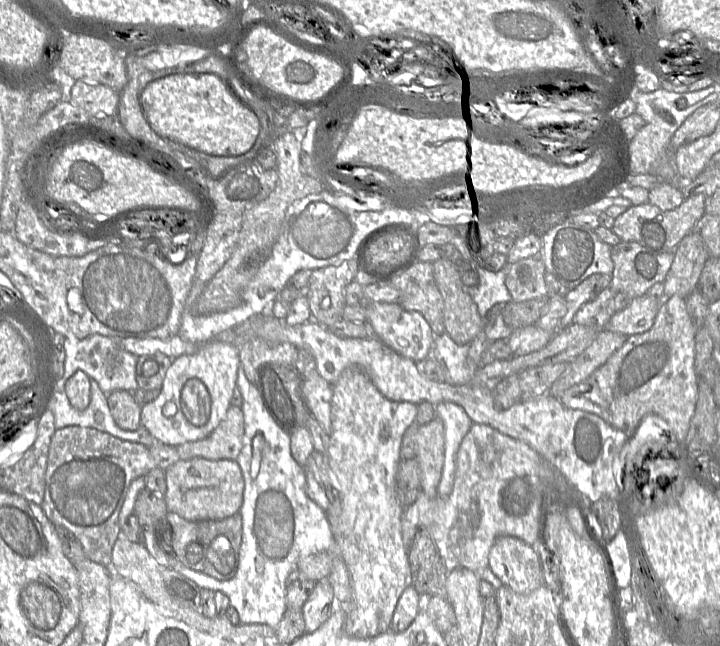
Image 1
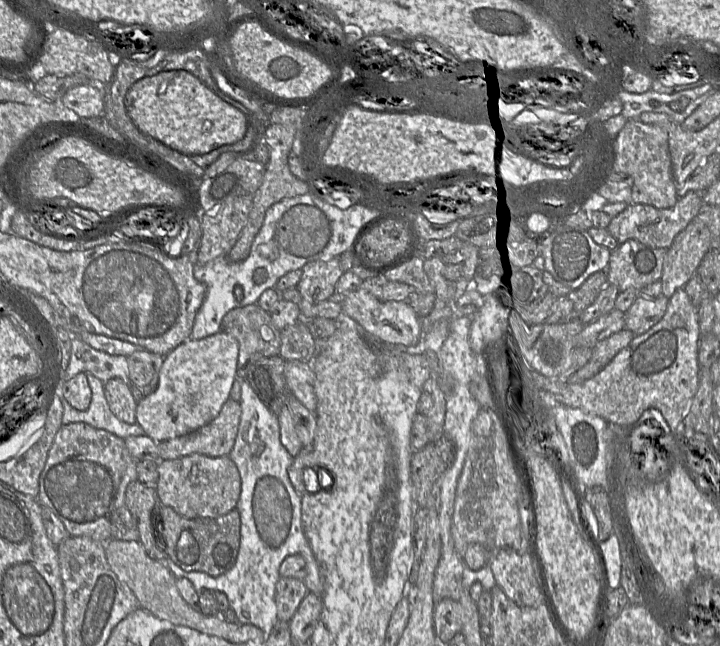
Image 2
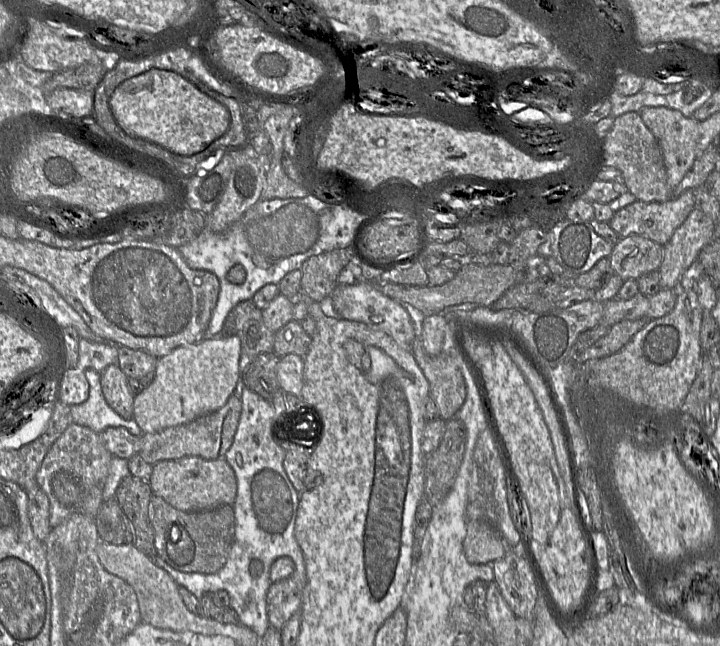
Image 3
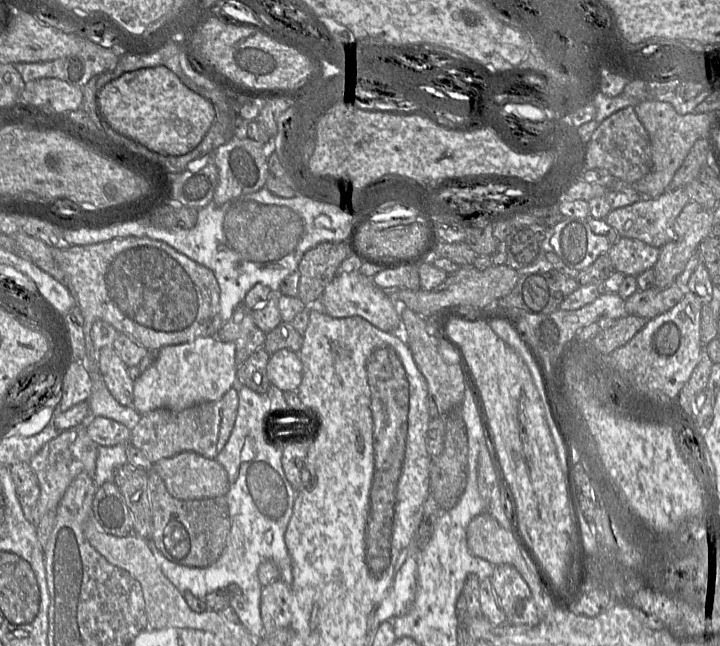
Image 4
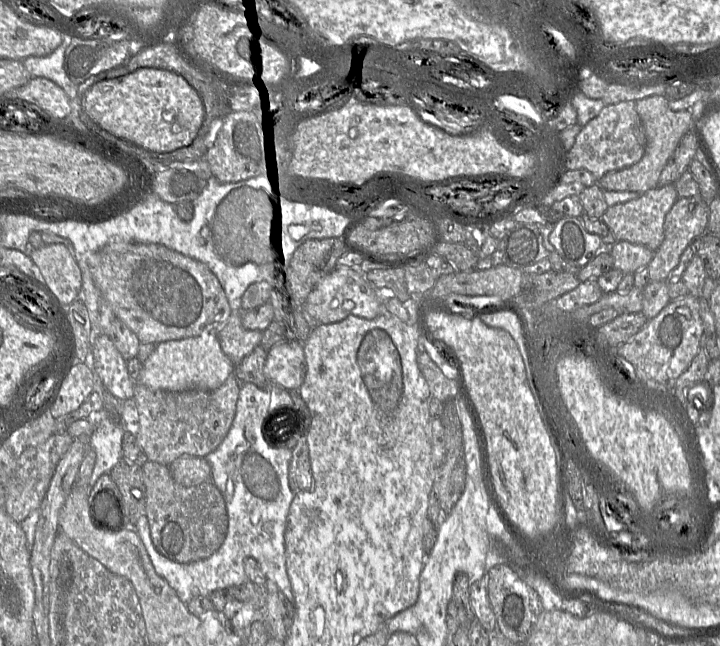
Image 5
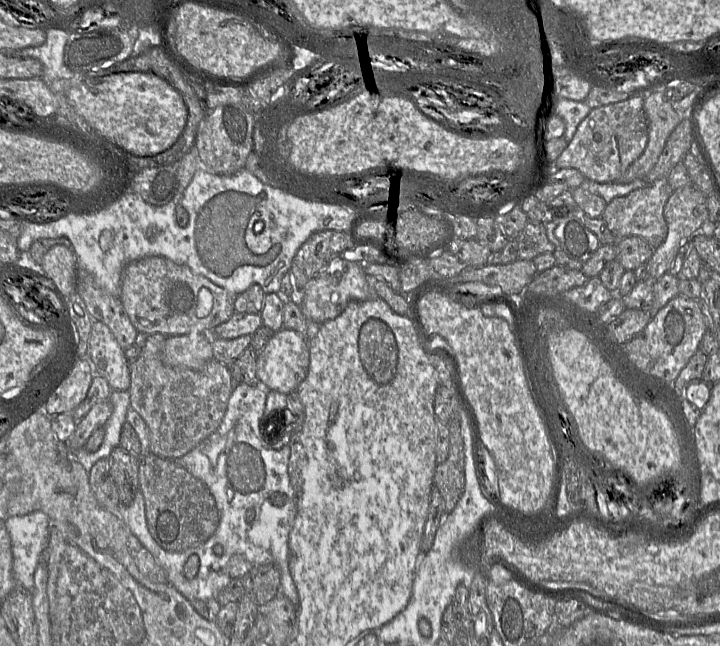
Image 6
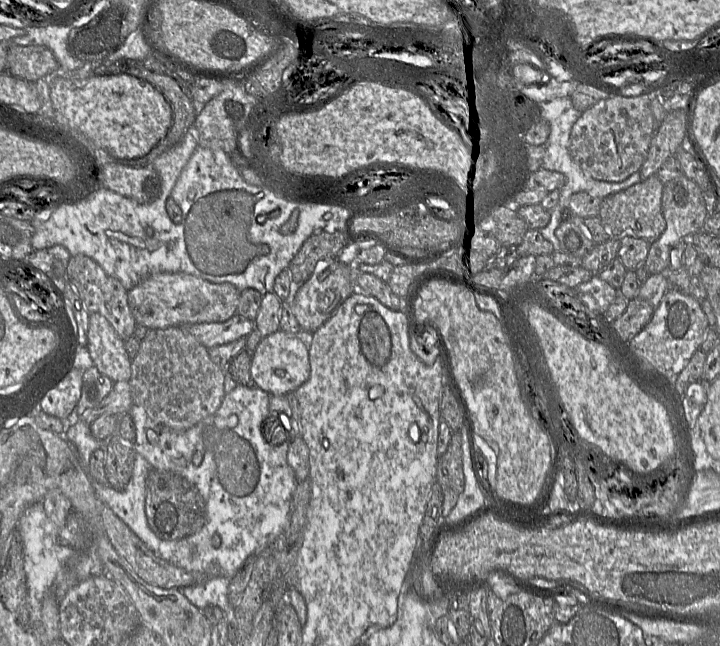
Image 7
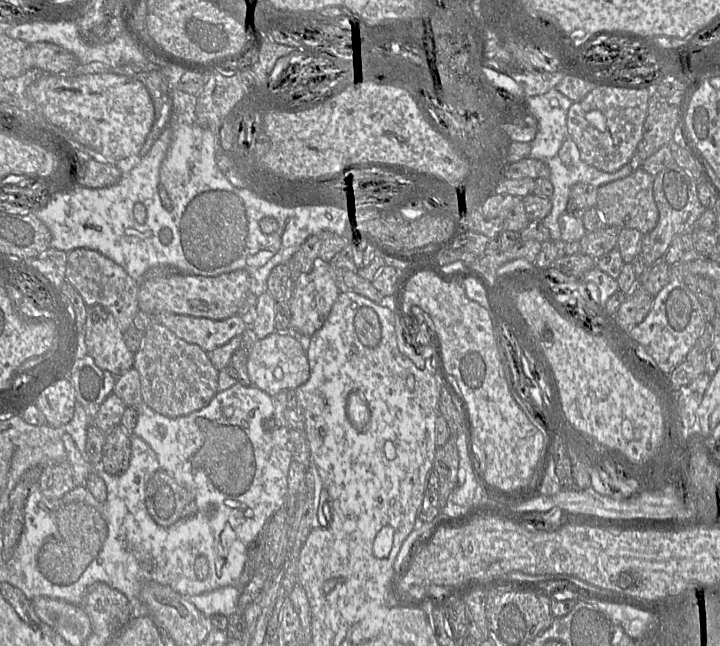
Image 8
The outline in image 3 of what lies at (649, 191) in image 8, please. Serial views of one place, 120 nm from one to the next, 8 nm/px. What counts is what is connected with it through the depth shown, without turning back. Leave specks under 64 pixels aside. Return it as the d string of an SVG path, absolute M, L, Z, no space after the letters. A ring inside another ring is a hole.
M686 190L681 195L674 196L666 202L636 200L634 203L614 212L608 224L620 238L636 234L664 246L670 240L674 231L686 220L694 207L693 190Z

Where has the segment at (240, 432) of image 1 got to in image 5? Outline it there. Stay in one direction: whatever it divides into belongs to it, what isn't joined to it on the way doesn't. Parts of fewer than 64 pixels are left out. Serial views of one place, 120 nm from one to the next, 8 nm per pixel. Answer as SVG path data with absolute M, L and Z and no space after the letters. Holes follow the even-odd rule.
M231 374L217 389L210 391L152 390L135 382L133 403L139 414L140 430L135 436L150 461L169 465L184 454L206 457L226 437L236 412L240 382Z

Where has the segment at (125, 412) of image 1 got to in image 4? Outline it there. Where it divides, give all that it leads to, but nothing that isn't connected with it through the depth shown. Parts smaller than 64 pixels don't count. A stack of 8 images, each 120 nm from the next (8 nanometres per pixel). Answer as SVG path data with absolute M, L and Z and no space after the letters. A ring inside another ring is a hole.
M113 347L98 352L98 371L114 399L123 406L133 406L134 382L128 375L128 367Z

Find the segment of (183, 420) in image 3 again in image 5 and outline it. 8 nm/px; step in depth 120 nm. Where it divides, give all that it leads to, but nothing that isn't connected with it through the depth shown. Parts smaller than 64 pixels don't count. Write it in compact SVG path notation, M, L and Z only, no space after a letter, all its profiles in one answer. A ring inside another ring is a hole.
M216 332L202 333L196 337L171 340L156 344L154 351L142 364L138 383L152 390L210 391L219 388L234 374L234 367L223 353Z

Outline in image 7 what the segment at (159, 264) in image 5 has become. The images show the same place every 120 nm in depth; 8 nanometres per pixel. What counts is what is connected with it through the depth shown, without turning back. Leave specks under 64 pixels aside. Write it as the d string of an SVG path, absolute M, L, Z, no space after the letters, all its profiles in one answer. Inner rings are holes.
M187 273L153 275L128 291L128 304L137 324L165 329L182 324L225 322L237 312L240 292L231 283L212 283Z

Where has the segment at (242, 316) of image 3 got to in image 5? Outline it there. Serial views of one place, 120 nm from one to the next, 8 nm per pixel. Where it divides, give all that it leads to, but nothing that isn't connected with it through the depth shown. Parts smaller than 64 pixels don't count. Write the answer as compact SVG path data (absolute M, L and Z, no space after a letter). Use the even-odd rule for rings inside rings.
M232 310L228 320L217 331L221 349L233 365L238 365L245 356L259 346L262 338L262 332L243 327L242 313L243 311Z

